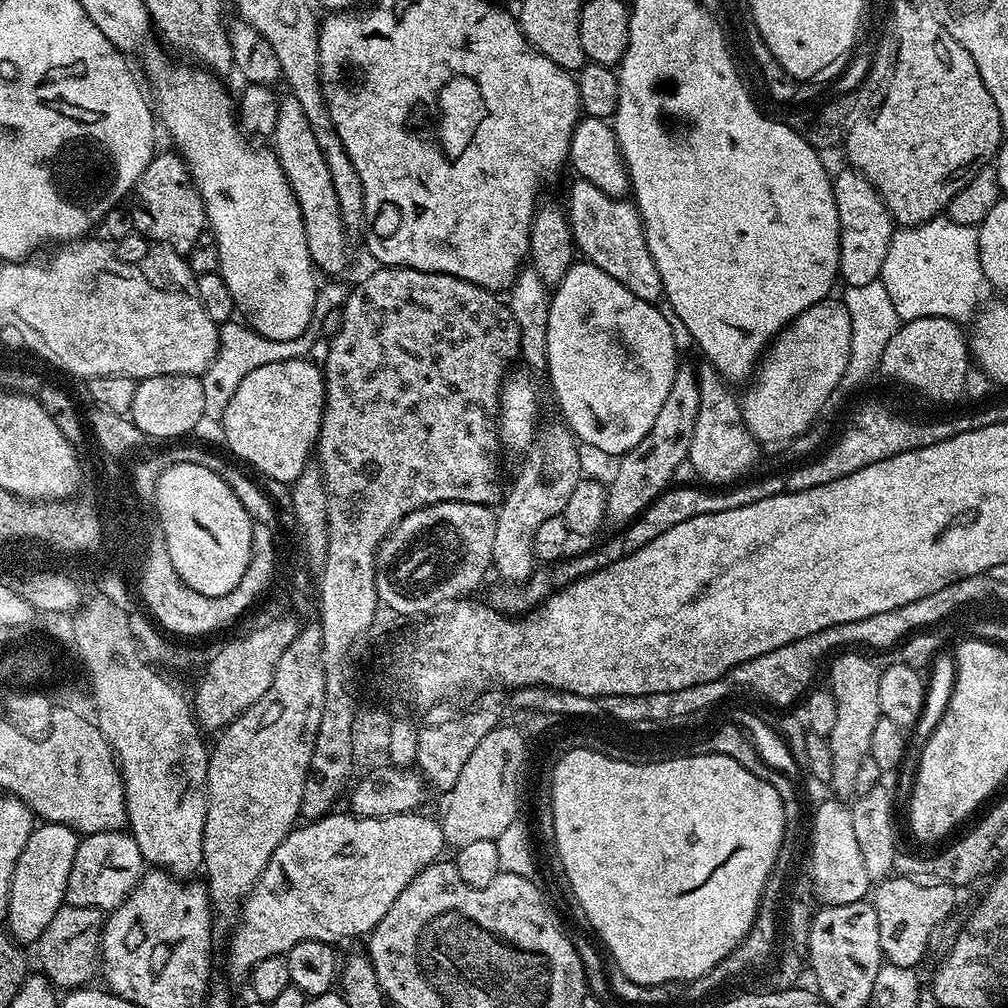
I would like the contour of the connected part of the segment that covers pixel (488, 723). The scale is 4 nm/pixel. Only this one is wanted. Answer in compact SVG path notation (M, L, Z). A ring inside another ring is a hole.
M484 694L479 697L477 706L473 712L465 716L456 716L453 720L444 720L437 728L419 729L418 754L416 755L415 767L421 777L429 785L432 784L441 794L451 792L454 782L458 782L458 774L462 774L462 766L466 766L466 758L474 754L474 746L486 738L486 734L499 724L502 715L498 712L501 701L492 697L492 694ZM432 783L432 784L431 784Z

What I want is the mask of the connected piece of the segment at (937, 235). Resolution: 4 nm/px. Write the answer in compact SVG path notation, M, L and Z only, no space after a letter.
M944 214L921 224L897 227L890 238L890 250L886 250L886 262L882 262L879 280L886 286L886 294L890 294L890 302L901 322L921 315L920 304L944 304L943 315L971 317L977 311L976 303L983 298L986 289L984 271L980 268L977 229L958 226L958 222L949 220Z

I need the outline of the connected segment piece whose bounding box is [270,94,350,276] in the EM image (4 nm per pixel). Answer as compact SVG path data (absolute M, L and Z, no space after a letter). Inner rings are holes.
M284 94L279 97L279 101L278 122L272 131L270 144L286 174L286 182L290 182L290 190L294 190L312 263L321 273L329 272L330 275L336 276L348 264L350 236L344 227L344 215L340 213L334 182L330 182L330 166L326 166L324 152L318 150L314 130L310 130L310 122L298 98Z

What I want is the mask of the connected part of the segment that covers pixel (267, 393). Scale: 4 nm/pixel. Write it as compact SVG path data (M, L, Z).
M312 358L302 360L287 360L286 362L270 362L270 366L254 366L250 370L250 374L246 374L246 378L242 378L242 382L238 386L238 390L234 390L234 398L230 398L230 402L226 402L226 410L222 417L224 423L224 440L228 443L228 448L240 460L245 460L252 468L257 468L261 472L261 477L277 479L278 482L291 485L293 480L298 478L298 474L302 474L304 468L309 467L310 461L313 459L314 449L320 439L320 427L322 426L322 418L324 417L324 373L321 365L312 361Z

